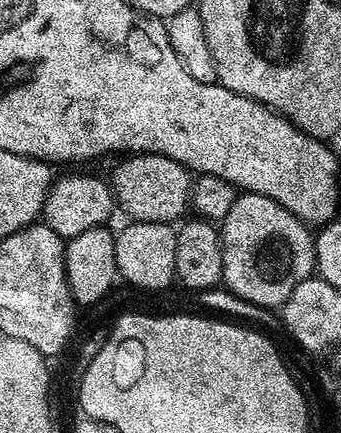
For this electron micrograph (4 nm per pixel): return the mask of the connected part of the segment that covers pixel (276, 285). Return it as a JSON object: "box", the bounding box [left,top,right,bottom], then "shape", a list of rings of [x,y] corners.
{"box":[219,193,316,308],"shape":[[[241,193],[230,208],[230,212],[226,212],[222,219],[219,233],[223,285],[244,301],[262,307],[279,308],[284,305],[290,292],[294,292],[294,288],[302,284],[302,280],[313,277],[316,269],[316,243],[313,231],[290,212],[286,212],[282,204],[266,196]]]}

